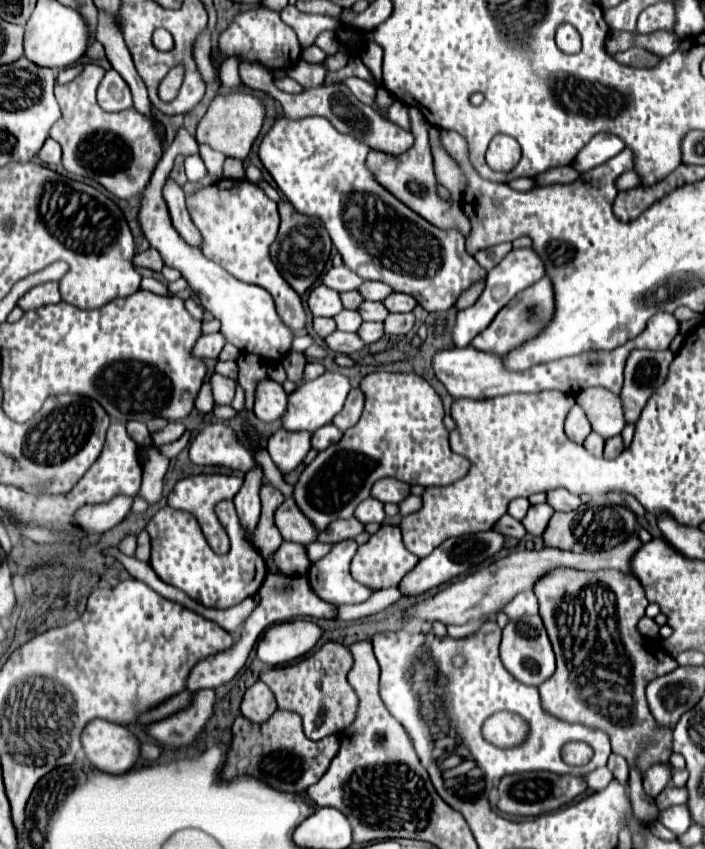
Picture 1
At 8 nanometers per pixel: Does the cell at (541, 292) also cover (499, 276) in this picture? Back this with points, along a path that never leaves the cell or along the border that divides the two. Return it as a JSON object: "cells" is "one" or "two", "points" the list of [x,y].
{"cells":"two","points":[[496,317],[506,305],[509,305],[509,302],[517,294],[529,289],[533,284],[536,284],[541,278],[545,277]]}

